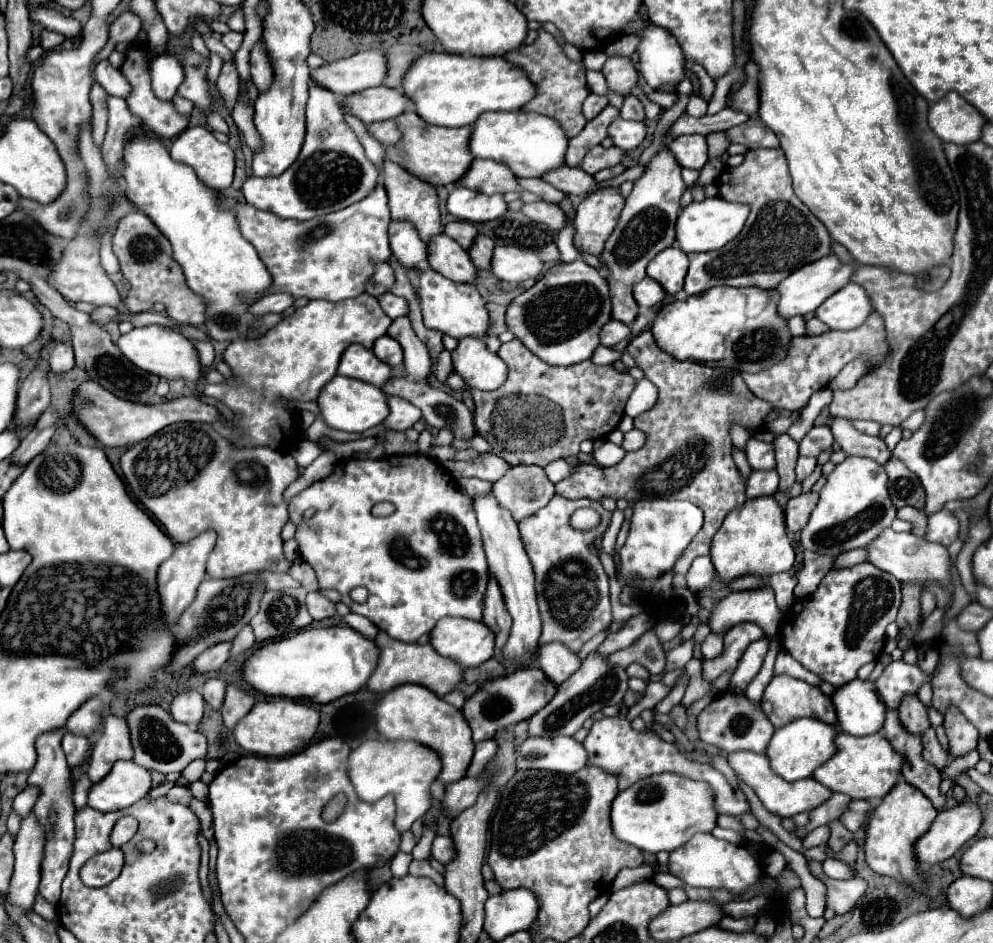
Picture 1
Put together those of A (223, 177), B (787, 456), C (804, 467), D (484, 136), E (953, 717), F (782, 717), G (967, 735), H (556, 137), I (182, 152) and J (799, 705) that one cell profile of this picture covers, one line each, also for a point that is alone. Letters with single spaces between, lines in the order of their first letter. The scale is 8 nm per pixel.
A I
B
C
D H
E G
F J

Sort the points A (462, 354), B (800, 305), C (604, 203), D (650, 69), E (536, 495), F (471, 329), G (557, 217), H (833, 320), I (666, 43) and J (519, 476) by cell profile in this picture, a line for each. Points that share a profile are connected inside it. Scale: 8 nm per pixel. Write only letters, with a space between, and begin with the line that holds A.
A
B
C
D I
E J
F
G
H

